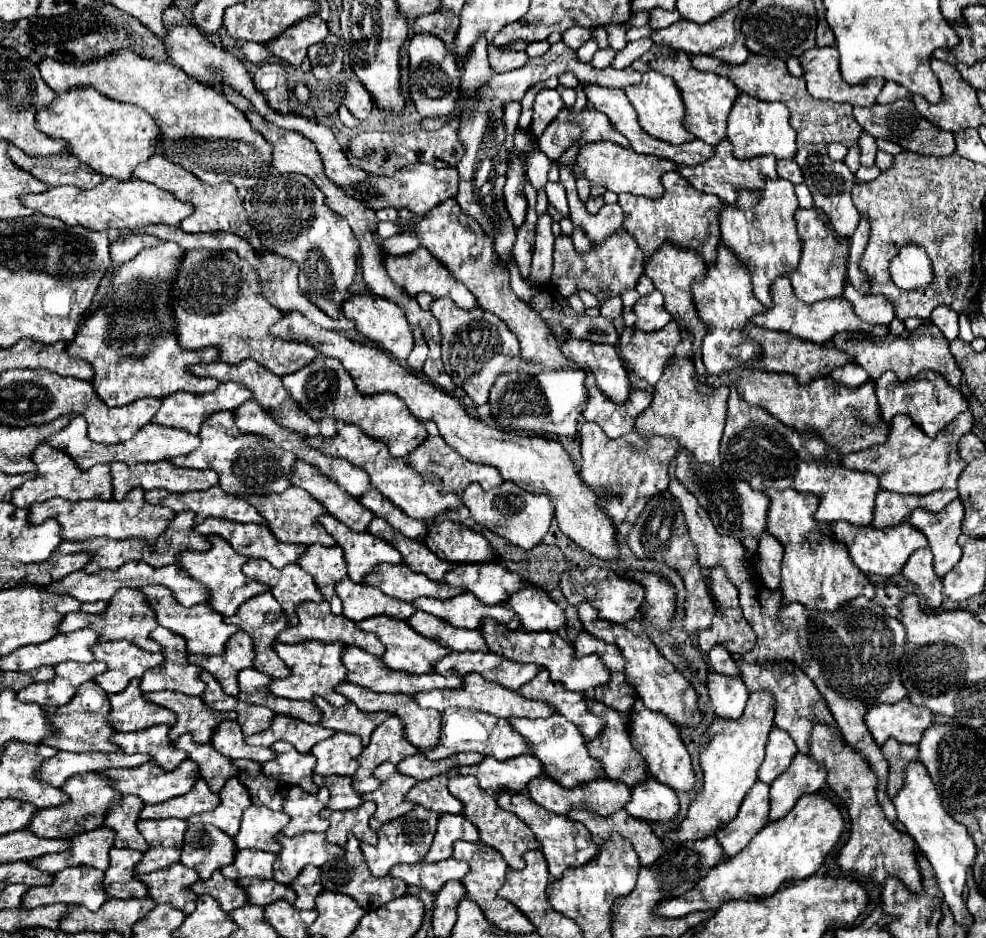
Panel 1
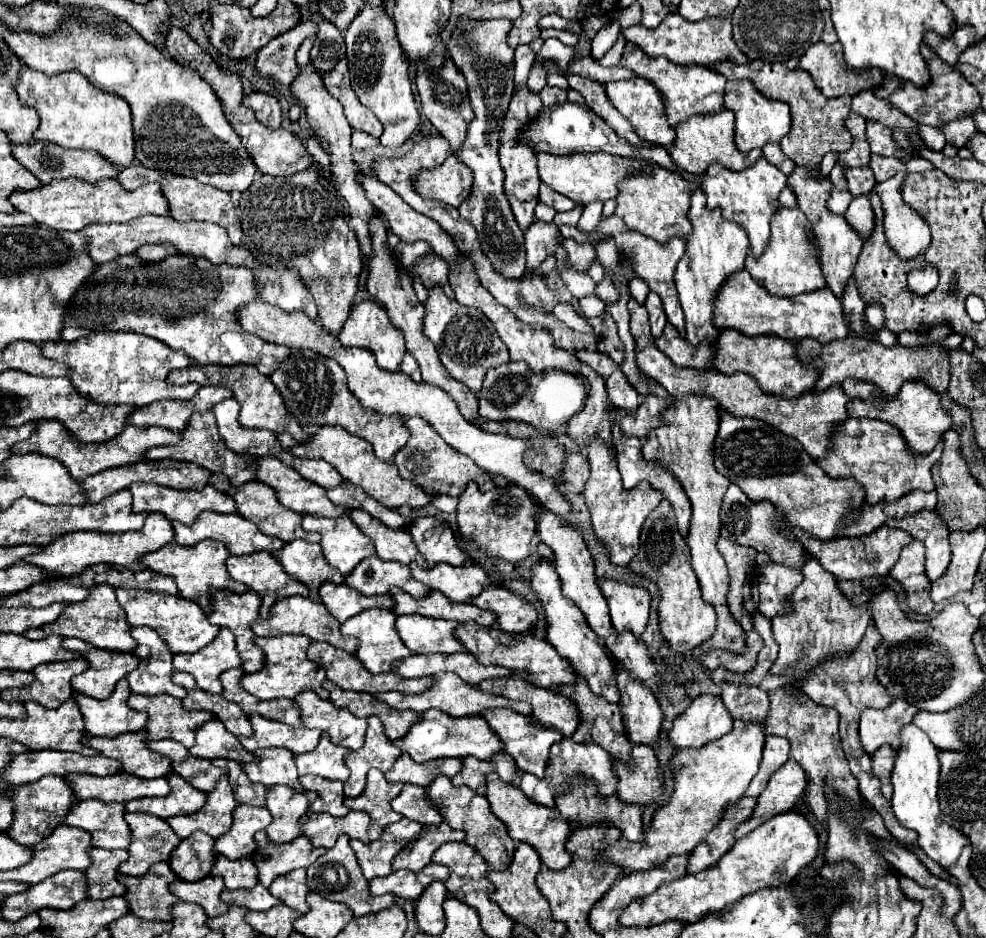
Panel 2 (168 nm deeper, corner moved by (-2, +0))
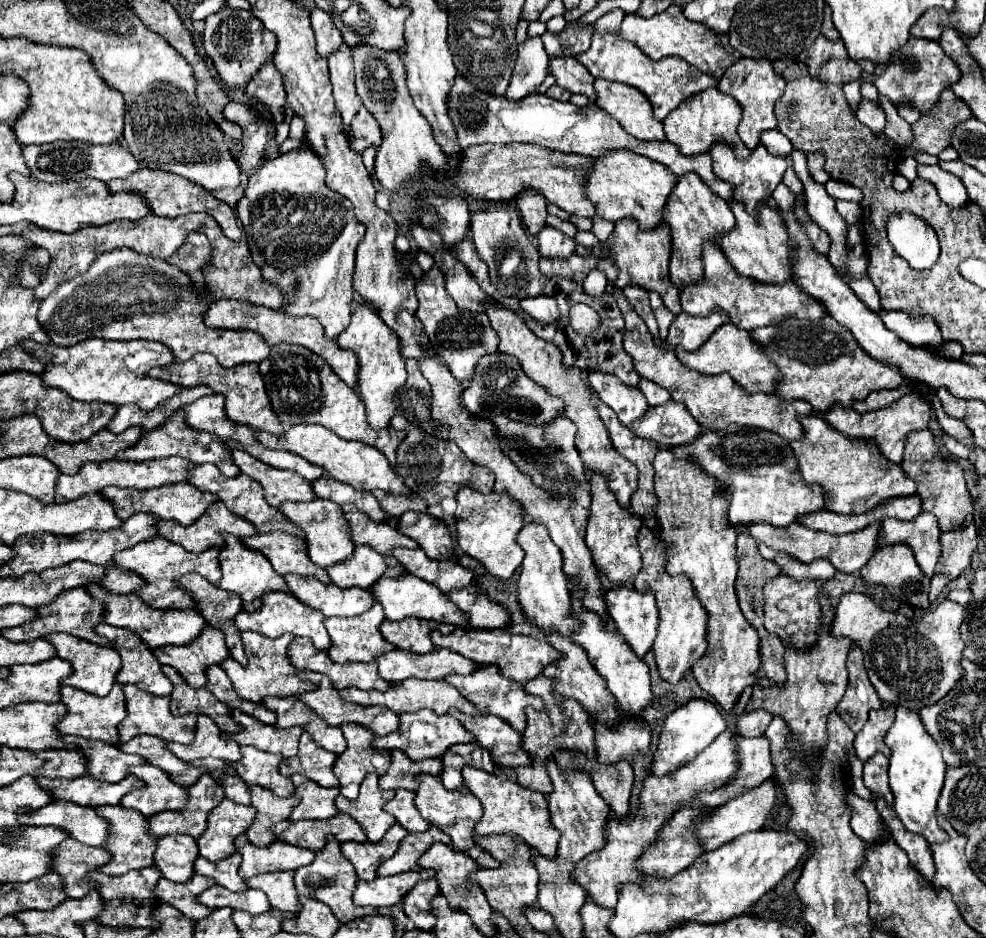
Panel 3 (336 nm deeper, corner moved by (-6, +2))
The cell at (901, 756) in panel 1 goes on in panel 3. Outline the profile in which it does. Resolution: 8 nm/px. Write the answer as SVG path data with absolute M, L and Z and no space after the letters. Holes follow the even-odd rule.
M878 752L864 764L864 784L872 790L874 798L884 796L892 806L892 790L888 788L888 758Z

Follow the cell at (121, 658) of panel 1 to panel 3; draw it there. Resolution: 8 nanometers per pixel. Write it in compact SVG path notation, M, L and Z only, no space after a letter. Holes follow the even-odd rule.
M46 636L46 640L50 640L54 644L58 656L62 660L68 660L74 668L74 674L64 680L64 686L92 692L96 696L106 696L112 690L112 686L116 682L116 672L120 672L120 654L114 648L88 644L86 640L76 640L76 636Z

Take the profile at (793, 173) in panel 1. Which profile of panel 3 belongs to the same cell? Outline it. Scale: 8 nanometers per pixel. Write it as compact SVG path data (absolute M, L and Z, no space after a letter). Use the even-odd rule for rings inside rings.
M766 130L766 132L762 132L762 144L774 156L784 156L786 158L792 152L790 140L780 130Z

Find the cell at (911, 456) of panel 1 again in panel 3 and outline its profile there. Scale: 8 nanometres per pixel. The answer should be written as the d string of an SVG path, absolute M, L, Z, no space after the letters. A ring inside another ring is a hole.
M822 416L800 418L806 436L790 442L800 464L802 478L808 484L820 484L826 492L826 508L840 514L864 514L884 500L896 496L910 496L916 492L916 482L888 458L880 454L874 440L860 440L836 432Z

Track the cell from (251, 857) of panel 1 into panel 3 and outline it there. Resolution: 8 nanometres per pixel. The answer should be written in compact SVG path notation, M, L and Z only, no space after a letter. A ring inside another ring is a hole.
M234 852L232 856L218 860L218 862L204 860L202 856L198 856L198 860L196 860L196 874L214 878L216 884L228 888L230 892L248 890L248 884L238 874L238 868L240 868L240 852Z

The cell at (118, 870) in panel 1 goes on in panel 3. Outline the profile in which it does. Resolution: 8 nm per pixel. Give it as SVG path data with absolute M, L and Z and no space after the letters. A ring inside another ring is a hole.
M72 838L64 840L56 852L54 872L58 872L64 878L64 892L72 898L82 898L90 890L96 890L96 882L88 878L90 872L100 870L112 854L106 848L94 848L84 846Z

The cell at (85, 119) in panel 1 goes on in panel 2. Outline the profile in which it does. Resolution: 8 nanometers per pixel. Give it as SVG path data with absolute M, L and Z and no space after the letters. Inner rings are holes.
M22 66L16 92L22 102L38 110L40 126L34 132L34 140L54 142L64 148L96 150L120 168L126 168L134 162L132 114L128 102L120 96L98 90L78 70L46 76L28 66Z

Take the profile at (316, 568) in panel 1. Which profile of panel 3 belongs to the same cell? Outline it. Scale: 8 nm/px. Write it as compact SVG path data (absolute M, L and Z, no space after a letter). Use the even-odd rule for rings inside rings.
M270 532L270 534L256 534L248 540L242 540L248 548L254 548L262 552L272 568L280 576L298 574L298 576L316 576L320 582L328 584L328 572L322 568L316 568L308 560L308 544L304 538L286 534L286 532Z

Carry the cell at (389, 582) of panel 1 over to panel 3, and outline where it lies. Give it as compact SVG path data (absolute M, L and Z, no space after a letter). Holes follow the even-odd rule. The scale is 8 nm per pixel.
M356 546L356 552L346 562L328 568L328 574L332 582L340 588L358 586L368 590L382 576L396 578L404 576L406 572L404 566L394 556L380 556L368 546Z

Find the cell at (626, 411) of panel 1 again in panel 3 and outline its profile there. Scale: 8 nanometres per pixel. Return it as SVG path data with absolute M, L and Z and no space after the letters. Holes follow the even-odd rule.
M668 400L666 404L648 408L636 424L630 424L630 430L644 440L656 440L664 446L680 446L698 438L700 424L692 420L692 414L688 414L684 404Z

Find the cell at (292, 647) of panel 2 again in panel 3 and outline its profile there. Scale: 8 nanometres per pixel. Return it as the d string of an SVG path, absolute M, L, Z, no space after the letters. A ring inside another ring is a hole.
M242 632L242 646L248 656L248 666L240 666L236 660L228 658L220 666L232 680L238 696L252 700L252 702L262 702L266 696L288 696L288 694L302 694L310 692L316 688L316 684L302 680L298 676L298 670L294 670L290 658L288 658L288 646L294 636L280 636L276 640L268 640L266 636L260 636L258 632Z

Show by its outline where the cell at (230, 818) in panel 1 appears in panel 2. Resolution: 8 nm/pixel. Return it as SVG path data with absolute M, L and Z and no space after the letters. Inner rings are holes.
M222 776L212 792L206 794L206 804L186 816L174 816L166 822L180 838L188 838L194 832L204 832L212 838L218 838L232 826L232 810L236 808L236 800L232 788L228 786L228 778Z

